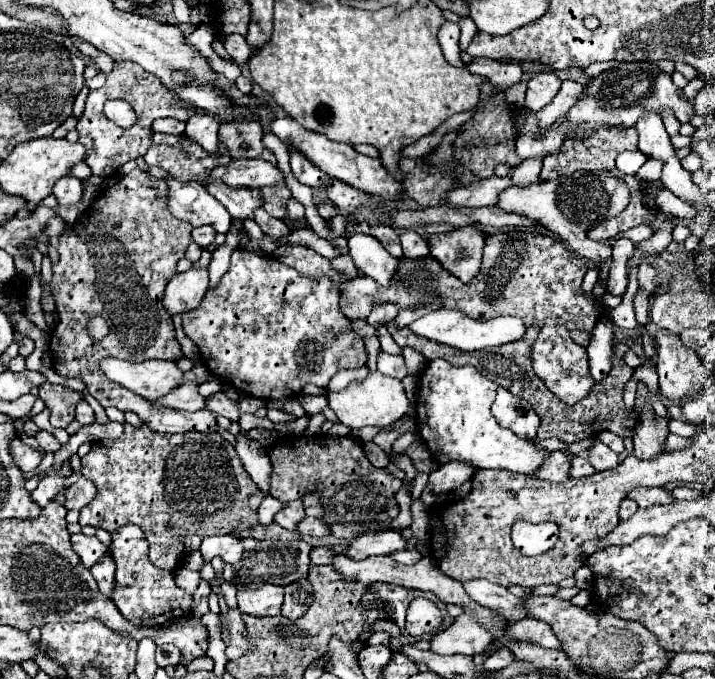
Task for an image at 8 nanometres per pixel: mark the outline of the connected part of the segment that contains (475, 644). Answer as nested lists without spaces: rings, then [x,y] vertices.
[[[456,617],[454,623],[432,637],[430,651],[438,655],[476,655],[482,653],[490,643],[492,635],[484,631],[472,617]]]

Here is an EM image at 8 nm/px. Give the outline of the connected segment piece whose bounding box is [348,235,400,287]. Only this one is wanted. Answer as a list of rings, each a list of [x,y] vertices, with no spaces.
[[[352,235],[348,237],[348,245],[356,267],[382,287],[388,287],[390,279],[398,271],[400,259],[388,255],[388,251],[380,247],[378,239],[372,239],[370,235]]]

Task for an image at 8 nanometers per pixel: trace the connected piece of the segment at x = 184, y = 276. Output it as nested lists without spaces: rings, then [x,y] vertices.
[[[192,267],[190,271],[178,273],[170,279],[162,297],[164,309],[172,317],[178,313],[194,311],[200,305],[206,291],[208,291],[208,271]]]

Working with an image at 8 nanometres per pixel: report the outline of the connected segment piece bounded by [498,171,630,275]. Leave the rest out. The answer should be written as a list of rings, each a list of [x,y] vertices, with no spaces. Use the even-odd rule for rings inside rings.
[[[576,171],[572,175],[554,179],[554,181],[536,181],[530,187],[508,187],[502,191],[498,199],[498,207],[504,211],[520,213],[530,219],[536,219],[542,227],[556,233],[562,241],[570,245],[570,249],[584,259],[592,261],[598,267],[598,275],[602,275],[604,263],[612,255],[612,247],[608,243],[598,243],[586,237],[586,233],[604,223],[606,219],[624,211],[630,203],[628,185],[610,171]]]

